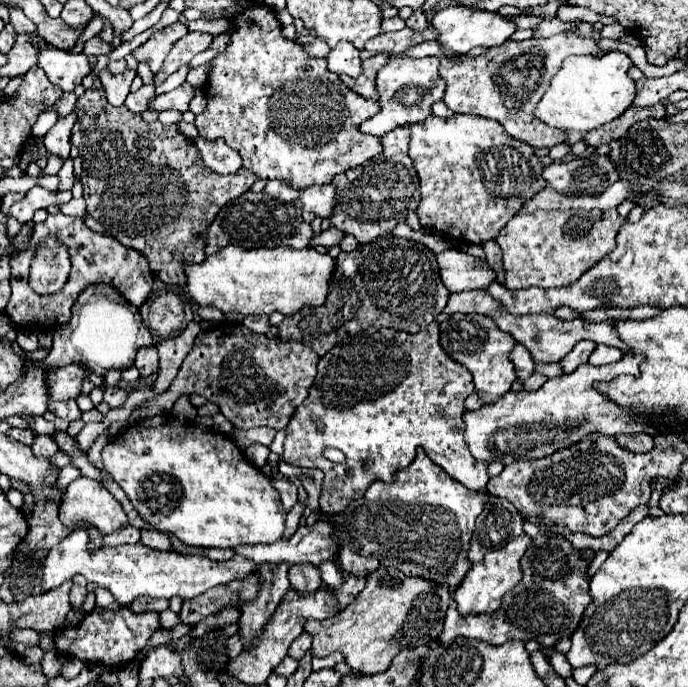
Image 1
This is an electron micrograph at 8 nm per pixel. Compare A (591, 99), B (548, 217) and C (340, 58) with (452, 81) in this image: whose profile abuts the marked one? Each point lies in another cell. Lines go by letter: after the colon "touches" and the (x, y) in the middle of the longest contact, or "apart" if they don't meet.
A: touches (574, 55)
B: apart
C: apart

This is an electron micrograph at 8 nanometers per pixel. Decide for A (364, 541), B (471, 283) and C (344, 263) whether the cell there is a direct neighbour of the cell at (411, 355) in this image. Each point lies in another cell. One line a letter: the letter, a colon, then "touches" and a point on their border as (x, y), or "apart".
A: touches (405, 467)
B: apart
C: touches (379, 326)

